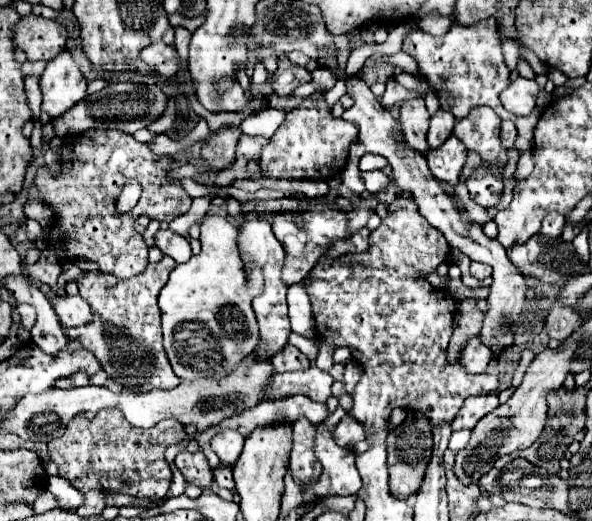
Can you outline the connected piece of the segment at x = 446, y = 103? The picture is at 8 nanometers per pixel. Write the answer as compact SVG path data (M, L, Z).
M495 17L483 19L477 25L453 23L451 29L441 37L435 37L425 31L415 31L403 41L403 51L409 53L417 61L419 71L425 75L429 85L435 89L441 101L441 109L451 111L455 119L463 119L467 117L469 109L487 105L493 111L497 111L497 115L502 120L511 120L516 124L518 137L515 146L520 155L532 148L534 128L541 113L535 109L531 115L516 117L509 111L505 111L499 101L499 93L505 89L505 83L511 83L509 79L511 71L503 61Z

